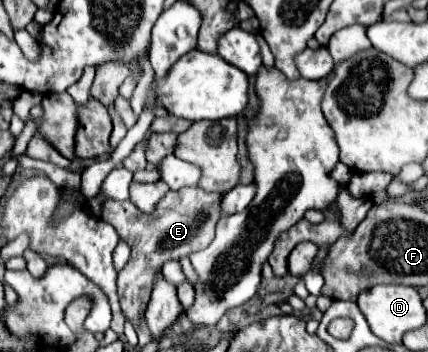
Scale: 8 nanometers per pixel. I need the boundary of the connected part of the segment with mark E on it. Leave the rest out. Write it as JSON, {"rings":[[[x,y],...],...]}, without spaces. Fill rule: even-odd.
{"rings":[[[200,187],[168,191],[162,203],[158,203],[154,215],[142,215],[132,201],[106,199],[102,203],[102,219],[110,223],[132,249],[130,261],[118,273],[118,297],[126,321],[130,321],[134,327],[140,327],[142,315],[150,303],[158,269],[162,269],[162,265],[170,259],[182,259],[194,251],[200,251],[202,247],[208,247],[214,239],[214,227],[220,217],[222,195],[202,191]]]}

